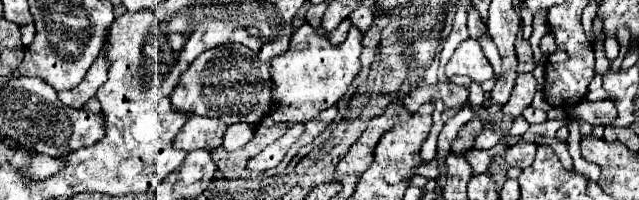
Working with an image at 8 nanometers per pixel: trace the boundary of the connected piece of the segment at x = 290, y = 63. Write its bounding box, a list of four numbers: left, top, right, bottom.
[248,22,362,172]

